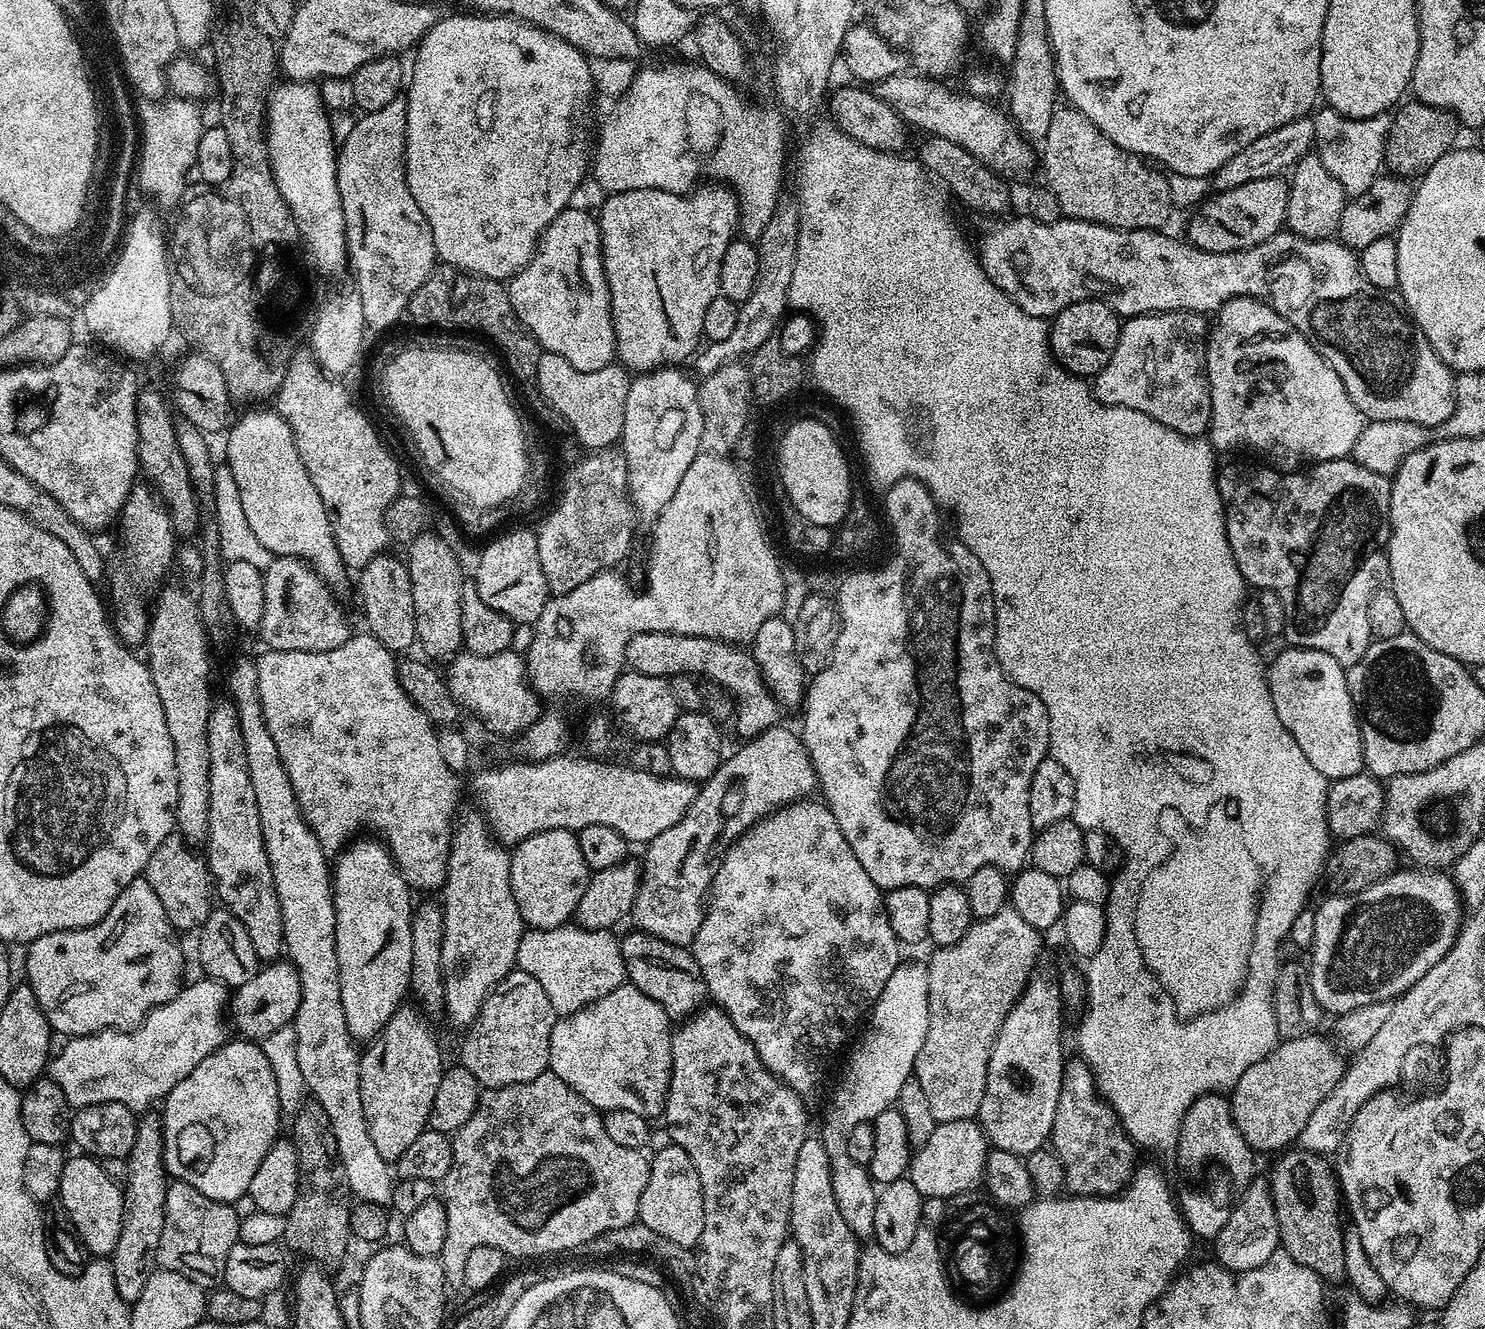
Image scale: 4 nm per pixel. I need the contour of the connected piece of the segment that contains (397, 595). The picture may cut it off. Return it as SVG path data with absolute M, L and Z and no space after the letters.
M377 554L372 560L366 562L364 568L359 569L360 576L360 604L364 607L364 616L368 619L367 631L379 638L384 646L393 652L406 649L411 643L415 643L416 619L414 618L414 594L410 586L410 574L407 563L396 556L389 554Z

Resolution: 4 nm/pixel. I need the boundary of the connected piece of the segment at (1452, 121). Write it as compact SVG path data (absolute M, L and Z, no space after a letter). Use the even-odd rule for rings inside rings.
M1419 102L1401 103L1392 116L1388 140L1384 143L1384 162L1387 171L1393 176L1412 178L1423 173L1438 158L1451 152L1456 140L1458 121L1445 108L1435 108ZM1416 172L1416 173L1415 173Z

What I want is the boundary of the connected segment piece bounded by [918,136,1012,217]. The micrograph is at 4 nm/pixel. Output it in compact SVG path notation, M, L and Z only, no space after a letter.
M928 136L925 144L921 146L918 159L929 173L938 177L939 183L953 197L957 196L968 208L973 208L976 212L981 212L984 216L1003 217L1004 211L1008 208L1012 196L1008 193L1005 177L999 172L993 172L978 158L974 158L962 146L950 142L941 136Z

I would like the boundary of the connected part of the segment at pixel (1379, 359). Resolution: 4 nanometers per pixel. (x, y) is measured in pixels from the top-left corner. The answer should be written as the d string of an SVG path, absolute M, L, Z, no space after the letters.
M1021 214L1017 220L1007 220L1000 222L1005 222L1005 224L998 225L981 244L978 244L980 265L986 270L990 282L994 282L994 286L1001 288L1019 308L1026 310L1026 314L1055 318L1063 308L1070 306L1074 302L1093 298L1112 298L1108 297L1112 295L1116 295L1114 307L1117 313L1124 318L1146 316L1149 312L1178 312L1181 310L1212 314L1219 309L1220 305L1228 300L1233 300L1235 296L1251 296L1257 300L1267 302L1279 316L1286 318L1286 322L1290 322L1290 326L1294 326L1294 330L1301 332L1316 347L1318 354L1322 354L1322 358L1334 370L1334 374L1338 374L1338 378L1342 378L1342 386L1346 386L1346 394L1350 394L1354 406L1358 406L1360 413L1369 421L1405 420L1406 422L1414 422L1436 430L1439 429L1440 423L1446 418L1450 418L1450 414L1454 410L1456 405L1456 381L1453 369L1449 368L1440 359L1440 355L1436 353L1434 346L1430 346L1426 334L1422 334L1422 330L1416 327L1416 321L1398 307L1397 293L1392 290L1375 288L1370 282L1370 278L1366 278L1366 274L1360 269L1359 255L1353 249L1345 248L1339 239L1304 240L1300 236L1295 236L1293 232L1281 230L1275 232L1266 242L1262 242L1253 248L1246 248L1242 252L1207 252L1201 248L1192 247L1187 239L1175 240L1174 237L1167 236L1167 231L1164 230L1107 228L1101 224L1091 224L1085 220L1069 220L1067 218L1061 218L1053 224L1044 225L1042 222L1032 220L1027 214Z

